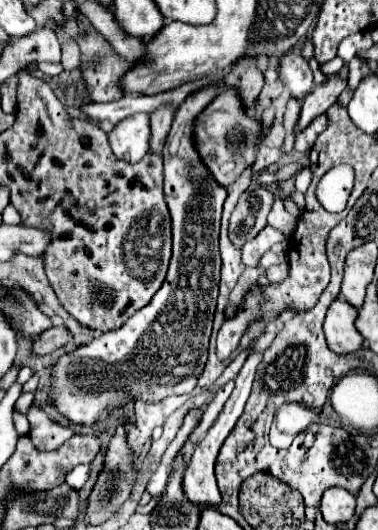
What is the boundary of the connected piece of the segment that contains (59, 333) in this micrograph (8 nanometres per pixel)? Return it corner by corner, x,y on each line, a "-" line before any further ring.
56,324
56,326
44,330
44,332
34,340
30,352
32,352
32,356
44,356
44,354
50,354
50,352
62,348
68,340
72,340
70,330
68,330
66,326
62,326
62,324

